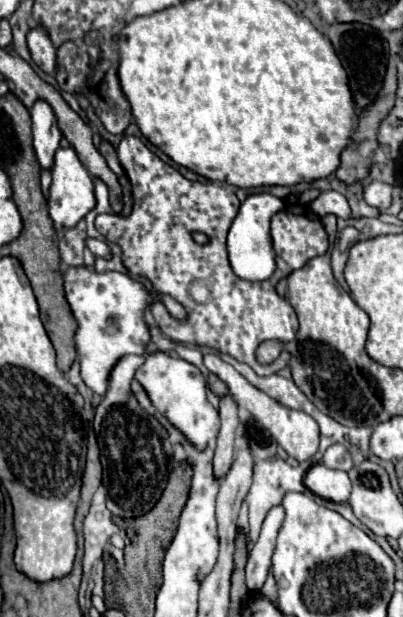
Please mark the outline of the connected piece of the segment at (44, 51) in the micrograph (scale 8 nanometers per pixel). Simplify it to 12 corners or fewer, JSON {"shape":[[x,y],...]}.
{"shape":[[44,26],[26,36],[32,60],[48,74],[56,70],[56,48]]}

